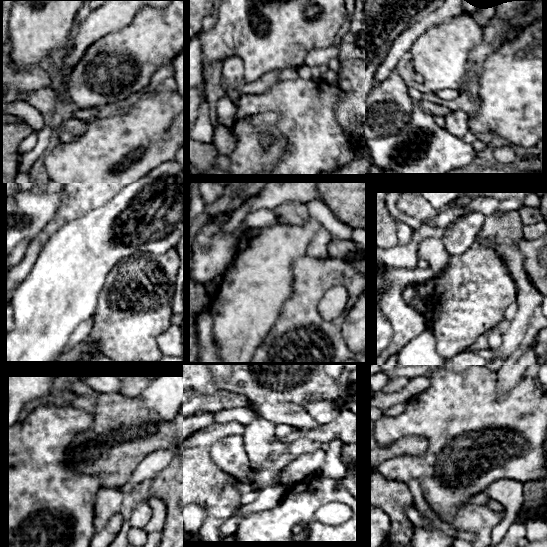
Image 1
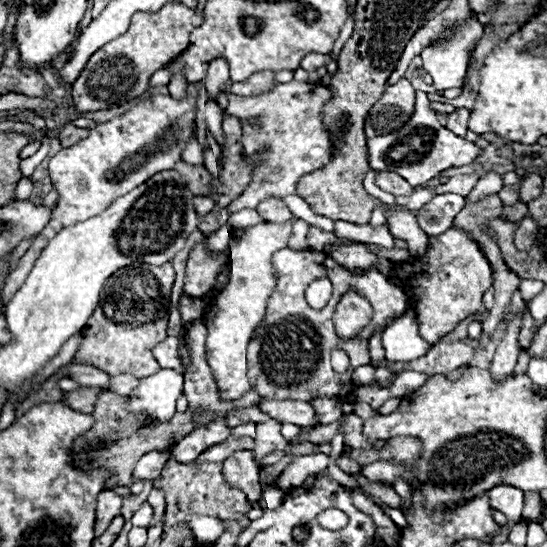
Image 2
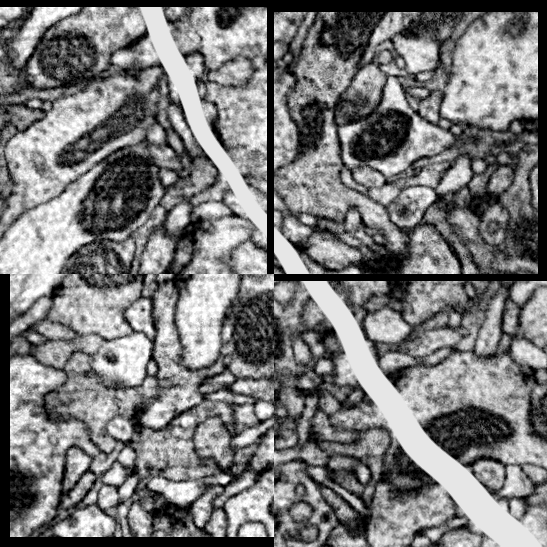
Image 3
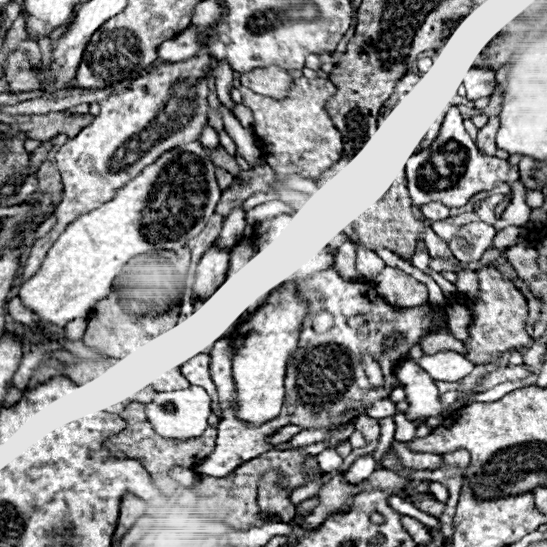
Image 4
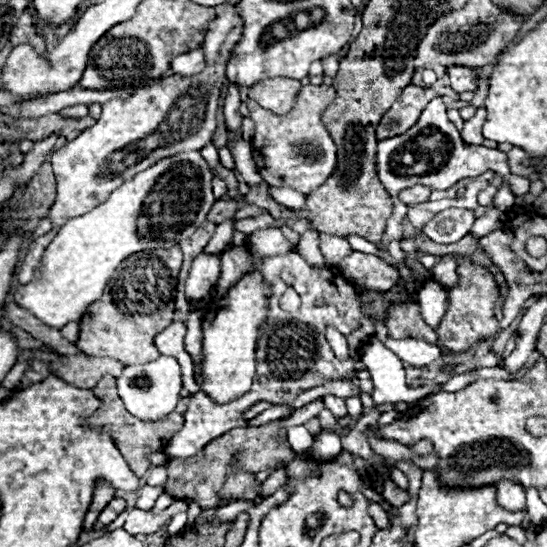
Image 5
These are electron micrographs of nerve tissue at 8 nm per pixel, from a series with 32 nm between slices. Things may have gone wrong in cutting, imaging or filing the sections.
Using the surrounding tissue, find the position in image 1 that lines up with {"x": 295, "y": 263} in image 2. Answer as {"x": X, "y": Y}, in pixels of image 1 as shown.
{"x": 311, "y": 272}

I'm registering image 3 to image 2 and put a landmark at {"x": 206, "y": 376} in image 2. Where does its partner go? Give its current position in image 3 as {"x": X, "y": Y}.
{"x": 177, "y": 341}

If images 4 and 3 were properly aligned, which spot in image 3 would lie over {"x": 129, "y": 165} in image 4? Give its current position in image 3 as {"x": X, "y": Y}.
{"x": 77, "y": 161}

